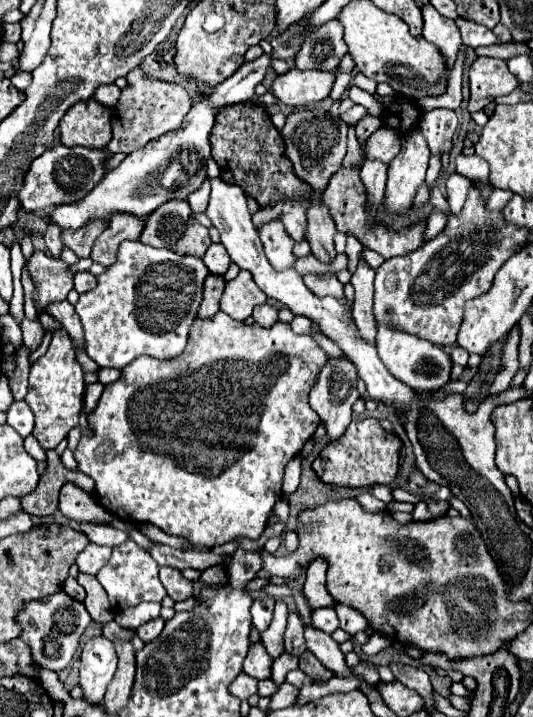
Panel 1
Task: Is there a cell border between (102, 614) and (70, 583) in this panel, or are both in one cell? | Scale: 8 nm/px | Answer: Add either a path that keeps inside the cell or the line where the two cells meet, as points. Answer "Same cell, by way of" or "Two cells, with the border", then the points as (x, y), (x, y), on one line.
Two cells, with the border (77, 578), (79, 584), (83, 586), (86, 592), (86, 598), (84, 602)

